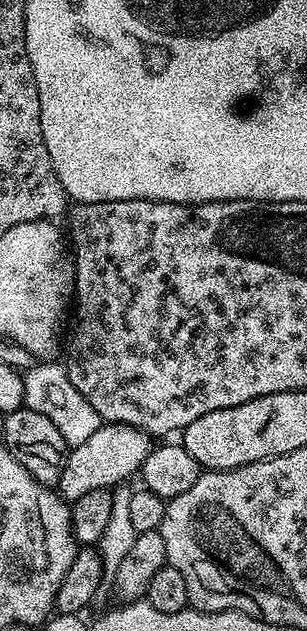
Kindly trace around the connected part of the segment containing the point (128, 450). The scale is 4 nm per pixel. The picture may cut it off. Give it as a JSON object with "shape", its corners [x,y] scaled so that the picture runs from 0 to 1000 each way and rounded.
{"shape":[[[329,672],[277,704],[228,708],[186,772],[195,789],[248,796],[277,780],[316,780],[384,772],[423,751],[450,753],[466,743],[472,723],[498,712],[495,689],[430,675]]]}

